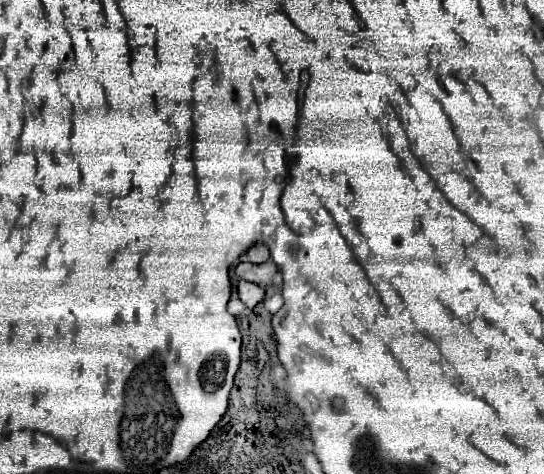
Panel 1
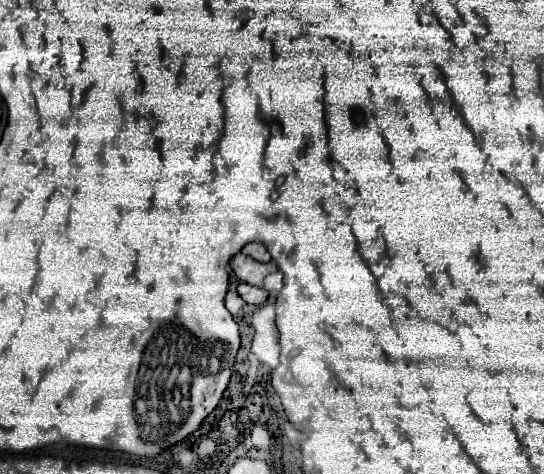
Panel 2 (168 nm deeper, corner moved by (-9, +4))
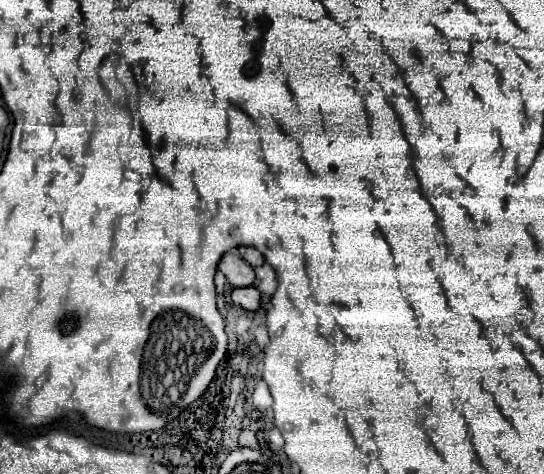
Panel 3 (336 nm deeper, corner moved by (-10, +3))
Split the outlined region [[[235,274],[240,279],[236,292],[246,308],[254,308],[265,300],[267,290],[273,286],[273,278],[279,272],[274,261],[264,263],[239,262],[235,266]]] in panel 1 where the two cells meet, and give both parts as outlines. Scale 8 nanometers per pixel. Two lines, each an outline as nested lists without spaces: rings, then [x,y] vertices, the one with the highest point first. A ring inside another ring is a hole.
[[[268,260],[264,263],[239,262],[235,266],[235,274],[240,280],[249,281],[265,287],[266,290],[272,288],[273,278],[279,272],[279,268],[274,261]]]
[[[240,280],[235,290],[240,297],[240,300],[244,302],[246,308],[254,308],[260,302],[265,300],[267,290],[265,287],[261,287],[255,283]]]

